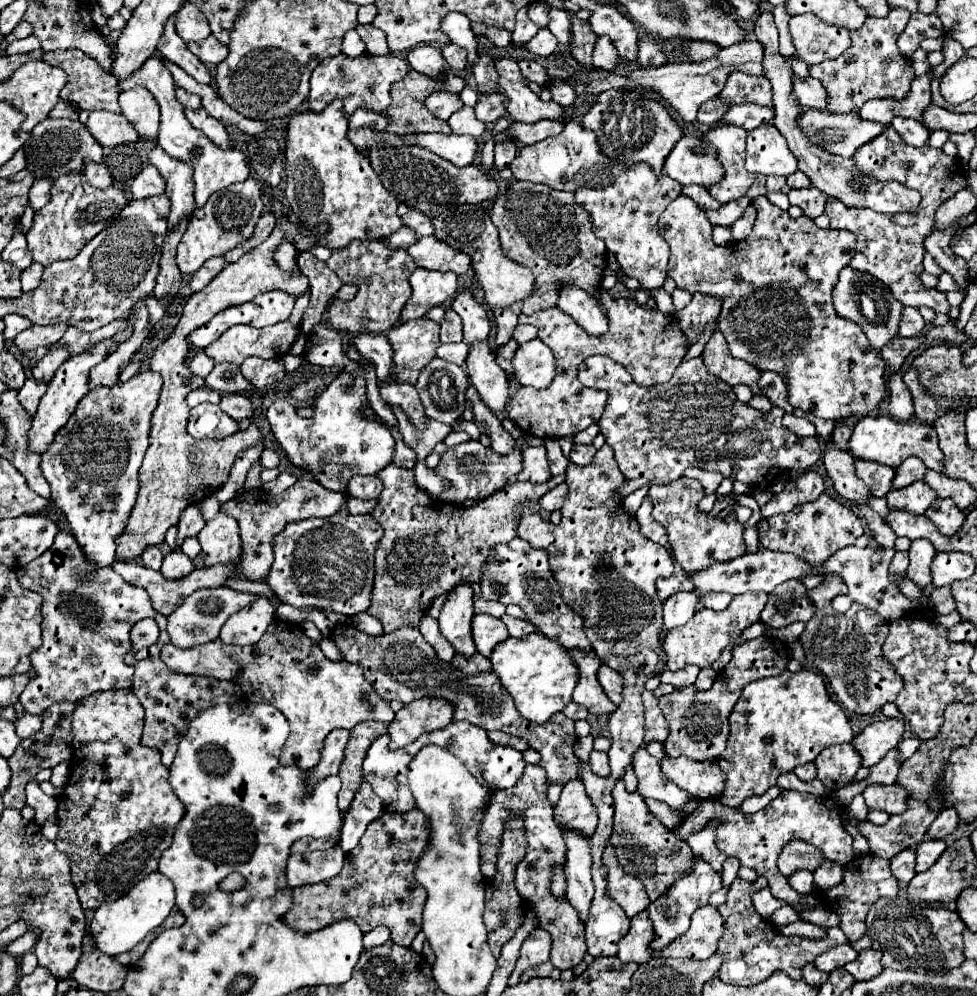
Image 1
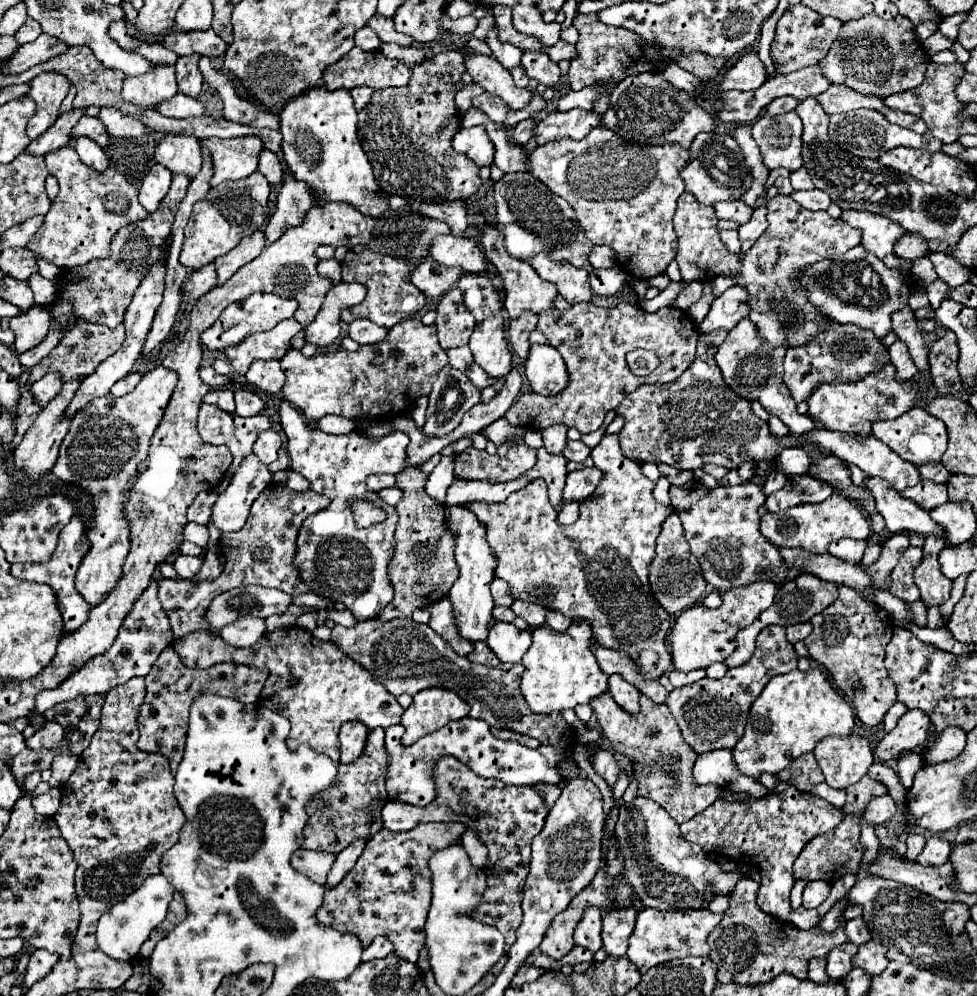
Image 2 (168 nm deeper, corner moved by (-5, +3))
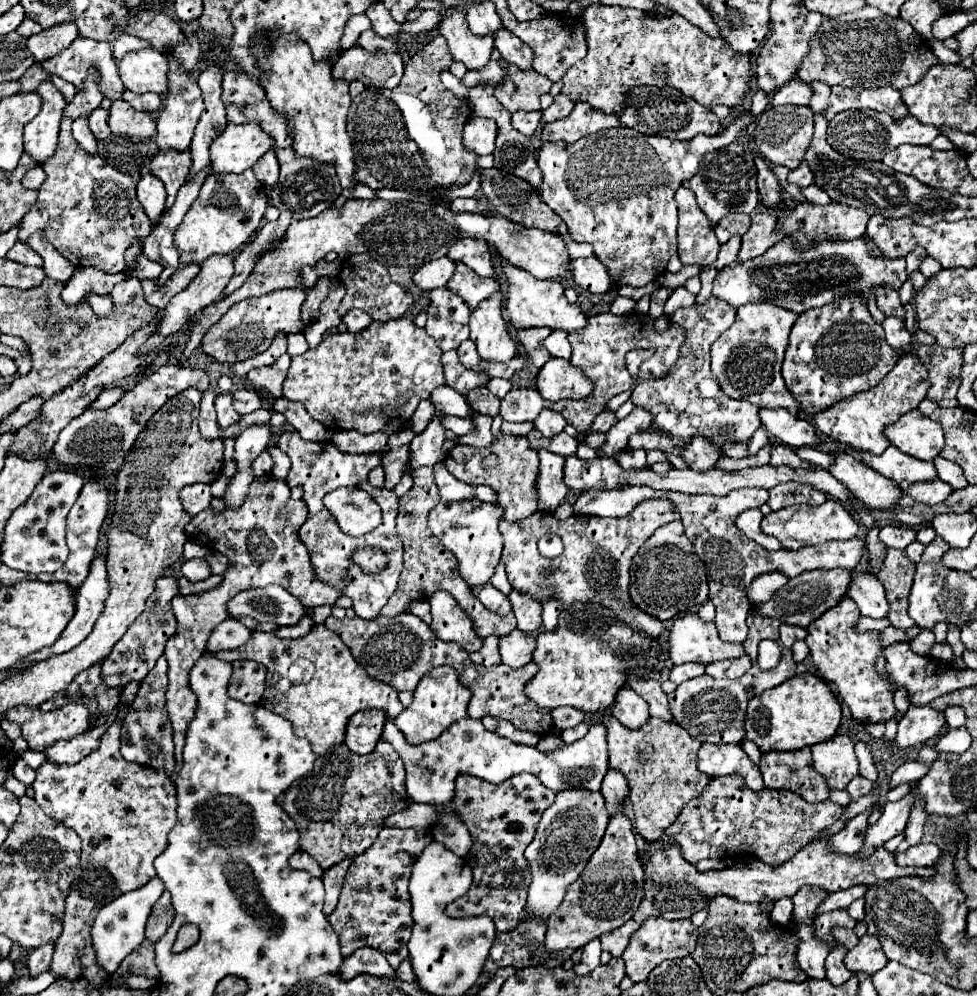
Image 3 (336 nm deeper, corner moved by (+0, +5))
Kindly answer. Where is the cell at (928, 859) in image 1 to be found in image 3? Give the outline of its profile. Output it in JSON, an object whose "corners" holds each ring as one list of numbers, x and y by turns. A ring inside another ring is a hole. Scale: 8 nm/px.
{"corners":[[917,844,911,846,907,852,897,852,895,862,899,866,933,866,937,858,941,856,941,850,935,844]]}

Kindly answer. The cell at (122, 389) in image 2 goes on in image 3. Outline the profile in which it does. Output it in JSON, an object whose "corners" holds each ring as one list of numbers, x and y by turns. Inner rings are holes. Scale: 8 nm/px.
{"corners":[[121,388,103,390,103,392,97,396,97,400,95,400,89,408,109,408,109,406,113,406,113,404,121,398,121,394,123,394,123,390,121,390]]}

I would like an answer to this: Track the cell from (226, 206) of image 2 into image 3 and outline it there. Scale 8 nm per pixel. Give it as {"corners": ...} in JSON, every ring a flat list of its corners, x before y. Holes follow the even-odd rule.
{"corners":[[253,170,241,174,211,174,207,176,195,204,187,210,183,222,173,234,173,244,183,266,201,264,213,254,231,254,239,250,259,228,269,200,263,186,255,180]]}

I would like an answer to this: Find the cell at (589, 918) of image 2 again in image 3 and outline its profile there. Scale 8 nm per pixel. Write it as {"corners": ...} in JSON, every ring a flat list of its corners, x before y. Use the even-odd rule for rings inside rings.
{"corners":[[591,940,591,942,583,948,583,958,581,958,581,962,575,964,573,970,575,970,579,976,591,974,591,970,595,970,595,968,599,966,599,956,601,956,599,940]]}

